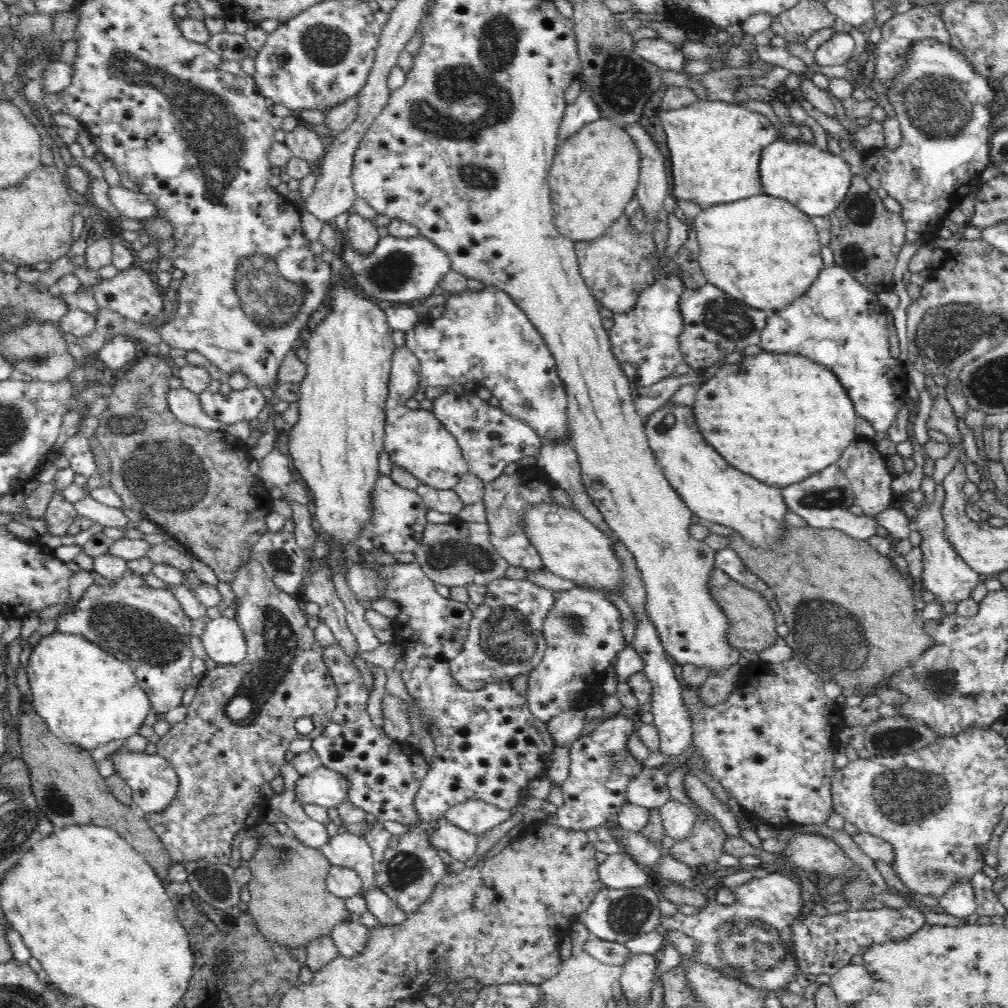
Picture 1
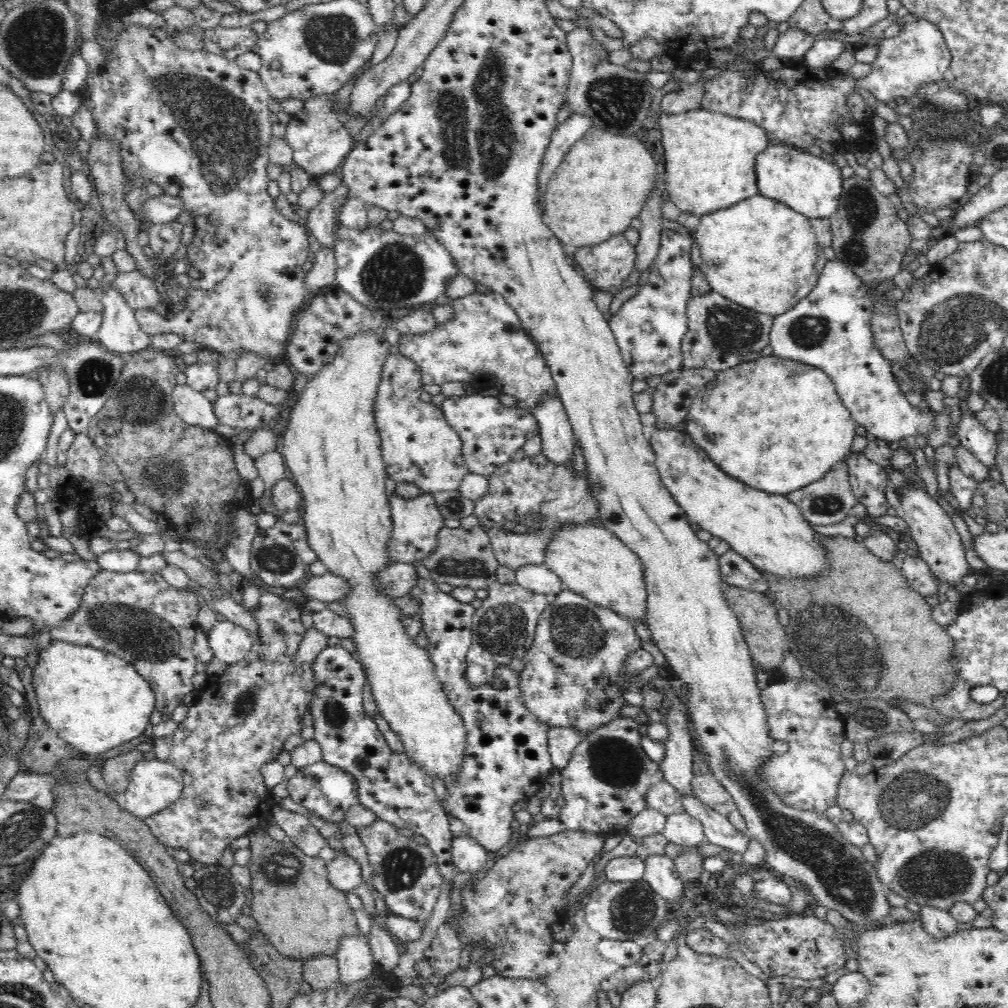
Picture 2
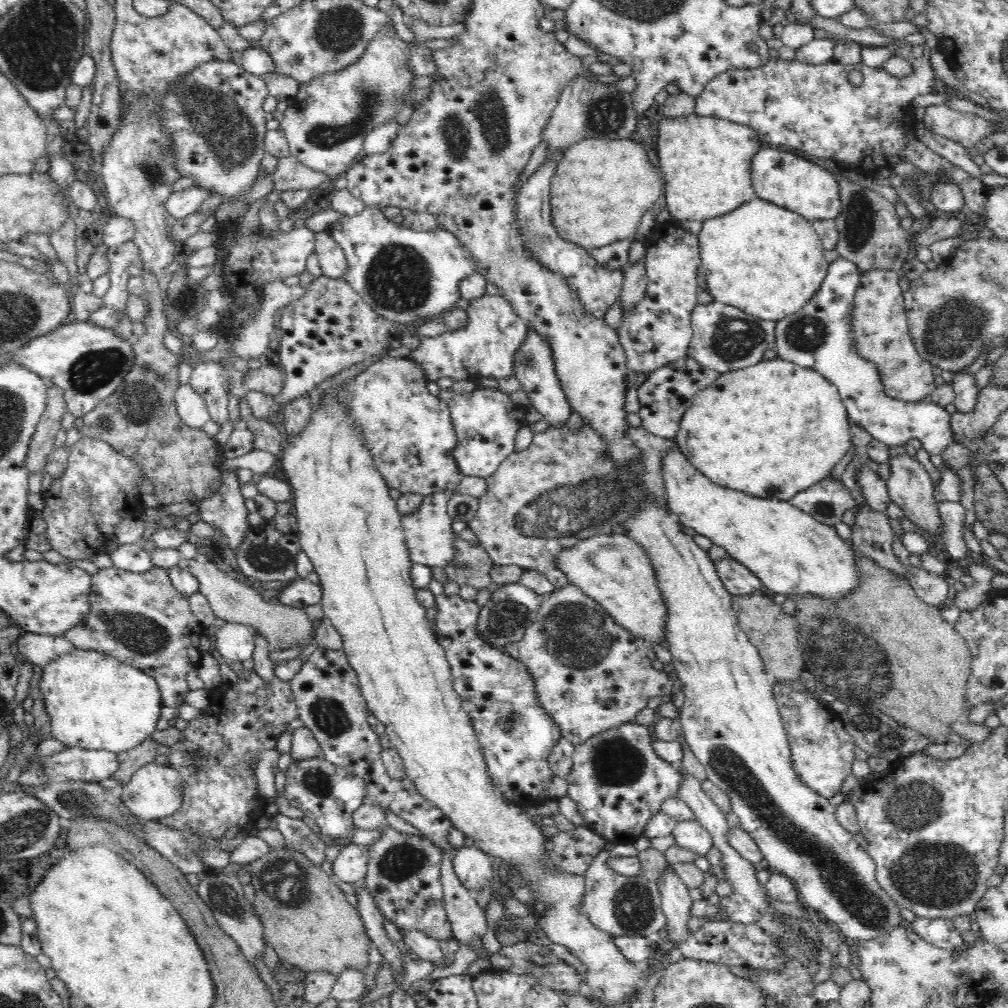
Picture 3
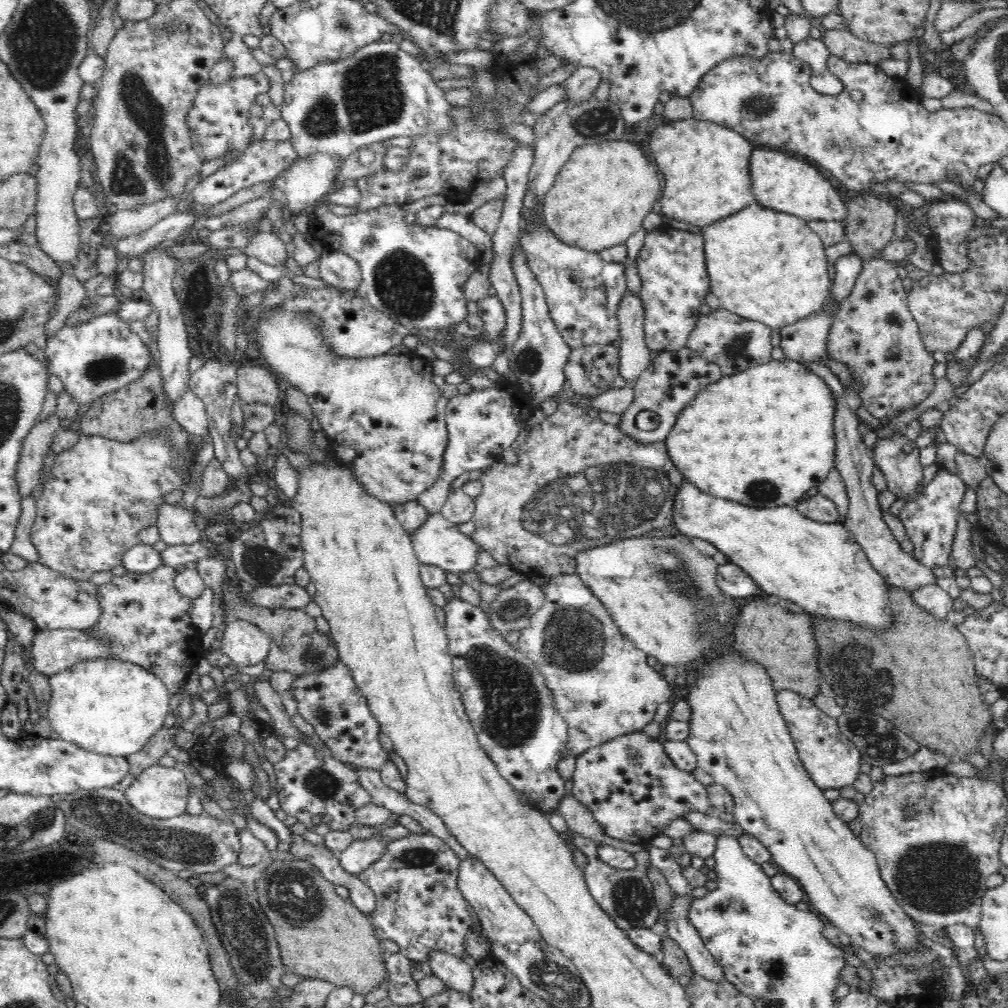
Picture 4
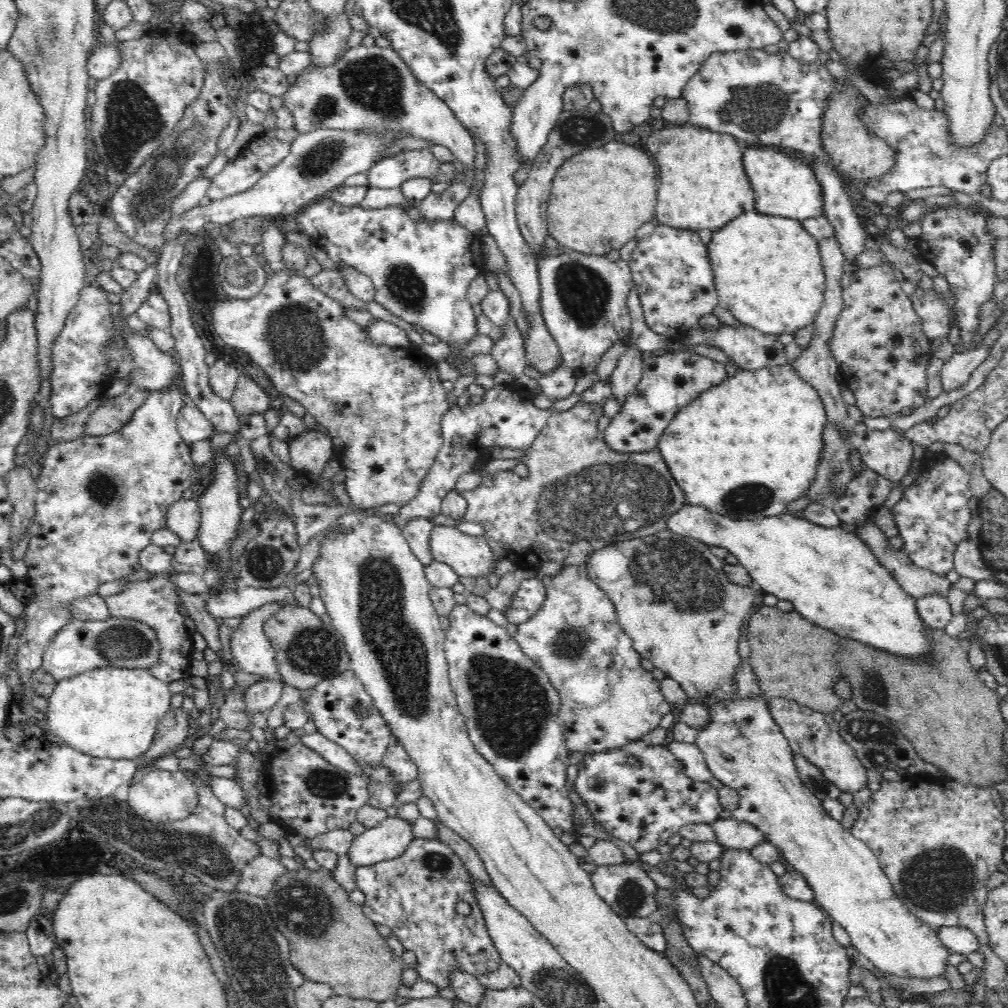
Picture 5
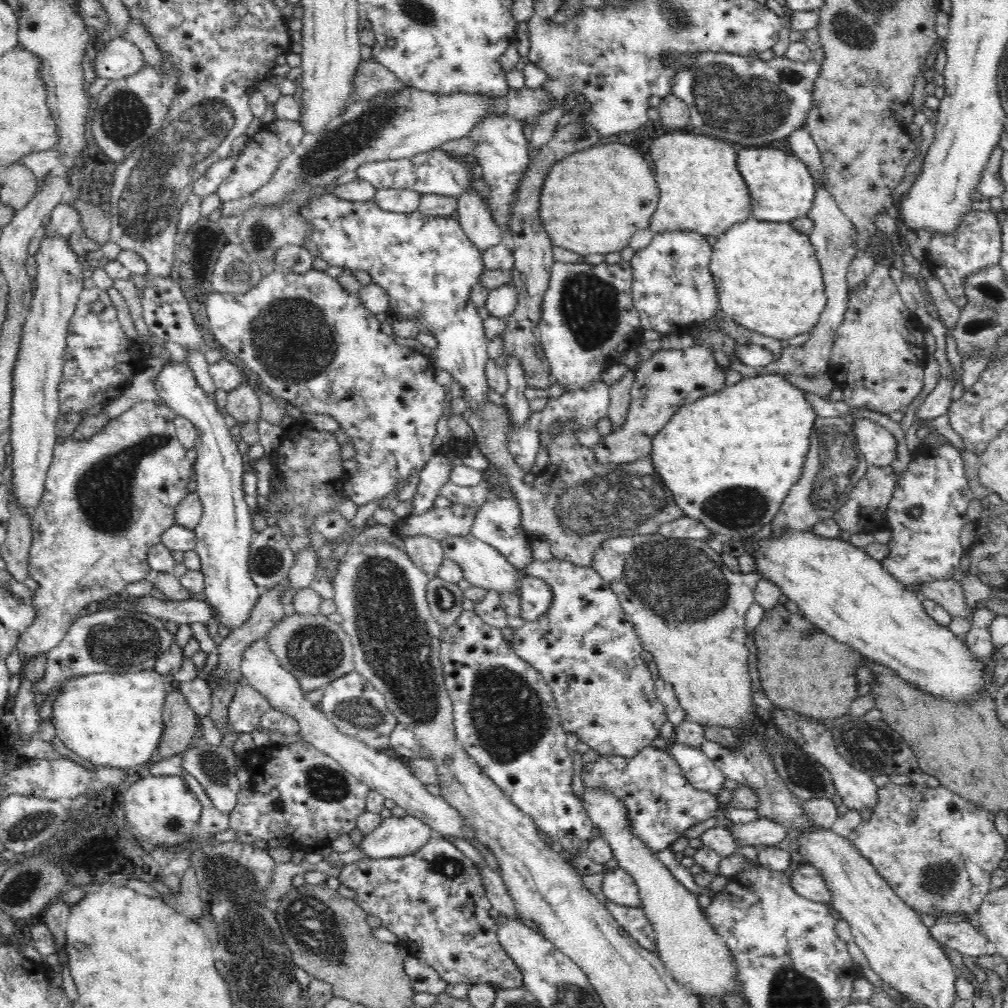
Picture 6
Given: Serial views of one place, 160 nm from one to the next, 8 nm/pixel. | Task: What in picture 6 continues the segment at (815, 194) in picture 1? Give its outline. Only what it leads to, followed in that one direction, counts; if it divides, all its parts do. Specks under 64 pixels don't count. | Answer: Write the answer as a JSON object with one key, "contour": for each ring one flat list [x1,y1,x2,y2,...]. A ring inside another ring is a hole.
{"contour":[[746,147,738,152,738,171,745,180,751,194,751,217,758,221,764,222,787,222,802,218,808,214,808,210,812,208,812,200,814,198,814,178,811,171,807,168,796,155,787,155,780,149]]}

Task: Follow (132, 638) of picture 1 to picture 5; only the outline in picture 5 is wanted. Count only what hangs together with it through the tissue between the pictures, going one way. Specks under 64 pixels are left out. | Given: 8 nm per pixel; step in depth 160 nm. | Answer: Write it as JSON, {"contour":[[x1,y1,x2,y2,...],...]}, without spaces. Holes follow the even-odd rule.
{"contour":[[168,573,155,575,149,581,137,581,131,588,114,596,108,596,104,600,108,604,110,614,114,618,132,618,145,622,156,630,161,644,159,661,149,671,164,682,191,677,190,661,193,654,191,631,184,626,184,617,178,613,176,604,179,601,175,586,166,577]]}

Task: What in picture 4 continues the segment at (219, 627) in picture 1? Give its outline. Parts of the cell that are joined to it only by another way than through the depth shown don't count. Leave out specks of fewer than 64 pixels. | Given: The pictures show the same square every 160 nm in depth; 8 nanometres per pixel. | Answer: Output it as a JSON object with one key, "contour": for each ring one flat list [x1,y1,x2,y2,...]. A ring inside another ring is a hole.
{"contour":[[233,618,225,626,221,650,231,658,233,666,256,666,265,662,271,641,253,622]]}

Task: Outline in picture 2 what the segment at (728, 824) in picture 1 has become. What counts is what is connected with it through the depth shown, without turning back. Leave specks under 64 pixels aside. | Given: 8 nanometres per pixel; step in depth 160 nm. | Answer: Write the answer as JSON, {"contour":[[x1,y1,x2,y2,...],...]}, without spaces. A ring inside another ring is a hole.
{"contour":[[696,772,692,779,692,788,705,805,713,808,716,812,728,816,730,812,736,810,736,803,730,793,716,780,714,775]]}

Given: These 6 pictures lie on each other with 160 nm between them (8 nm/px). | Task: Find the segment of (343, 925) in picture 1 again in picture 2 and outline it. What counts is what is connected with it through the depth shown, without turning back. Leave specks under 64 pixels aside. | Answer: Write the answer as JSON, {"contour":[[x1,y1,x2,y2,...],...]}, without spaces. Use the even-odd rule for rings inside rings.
{"contour":[[366,936,346,937,340,942,336,956,339,965,339,982,341,988,350,988,364,982,372,976,377,968]]}

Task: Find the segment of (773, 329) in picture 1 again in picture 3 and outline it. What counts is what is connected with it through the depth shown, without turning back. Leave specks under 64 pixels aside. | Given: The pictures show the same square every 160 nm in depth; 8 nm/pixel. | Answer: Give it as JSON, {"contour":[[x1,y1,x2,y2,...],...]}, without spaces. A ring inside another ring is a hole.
{"contour":[[839,257,836,261,829,264,827,275,821,287,816,291,812,300,805,304,800,312,785,316,782,320,776,322,775,343,777,344,777,354,782,360,794,362,801,367,814,369,822,376,828,379,839,390,839,395,847,408,850,418,863,427,871,434,872,438,884,442,889,447,903,446,910,439,916,439,921,442,929,455,942,455,953,443,953,434,951,431,951,415,943,406,924,401,909,403,908,401,896,400,888,397,884,393,878,369,874,363,858,356,852,347,852,335,850,335,850,323,848,316,852,310,854,296,860,286,861,270,858,265,850,260]]}

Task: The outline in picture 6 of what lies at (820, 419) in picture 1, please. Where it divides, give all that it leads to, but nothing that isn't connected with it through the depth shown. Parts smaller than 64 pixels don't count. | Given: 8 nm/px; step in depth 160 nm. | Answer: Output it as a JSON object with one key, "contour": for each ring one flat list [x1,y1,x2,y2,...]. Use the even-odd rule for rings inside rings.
{"contour":[[758,374,680,406,654,435,650,460,685,516,698,520,720,538,746,542,772,523,792,488,786,482,794,484,800,479,814,420,816,413,808,405,802,389,792,386,780,375]]}

